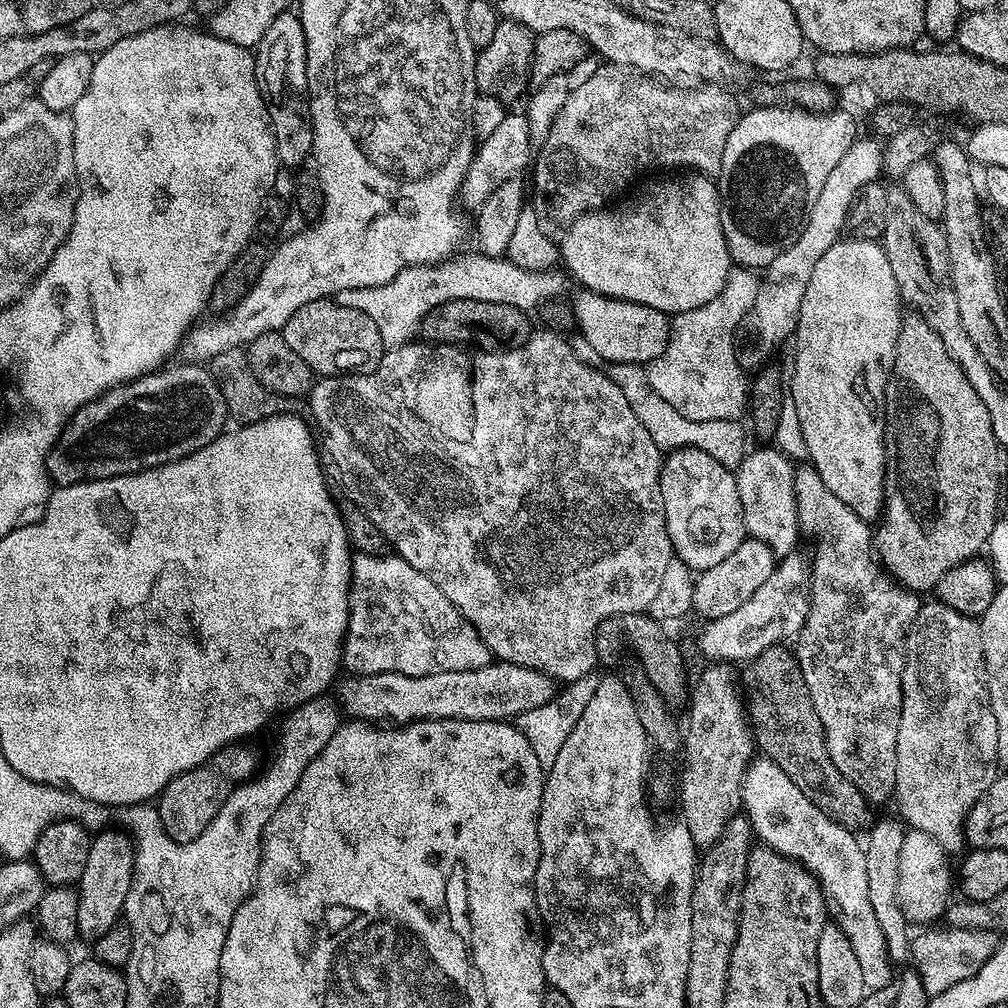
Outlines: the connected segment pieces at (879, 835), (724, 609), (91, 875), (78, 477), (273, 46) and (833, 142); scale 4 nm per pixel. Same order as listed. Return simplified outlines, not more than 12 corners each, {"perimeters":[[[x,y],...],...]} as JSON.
{"perimeters":[[[899,819],[873,823],[864,844],[870,906],[893,965],[910,956],[898,902]],[[766,542],[696,576],[692,612],[709,622],[738,610],[770,578]],[[127,831],[92,837],[78,885],[88,942],[121,923],[134,870]],[[199,363],[83,404],[48,452],[65,488],[157,468],[225,431]],[[278,14],[256,43],[277,161],[312,154],[306,34]],[[756,106],[718,173],[722,234],[763,270],[858,139],[848,112]]]}

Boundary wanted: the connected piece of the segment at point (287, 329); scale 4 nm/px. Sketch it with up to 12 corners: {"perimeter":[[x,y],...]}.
{"perimeter":[[335,298],[306,302],[286,346],[325,376],[372,372],[374,318]]}

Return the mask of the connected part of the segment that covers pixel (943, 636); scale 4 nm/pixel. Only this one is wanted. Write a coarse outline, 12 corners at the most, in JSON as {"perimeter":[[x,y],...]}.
{"perimeter":[[932,598],[904,640],[895,803],[963,853],[998,775],[979,623]]}

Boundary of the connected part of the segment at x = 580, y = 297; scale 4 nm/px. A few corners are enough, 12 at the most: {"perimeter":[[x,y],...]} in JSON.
{"perimeter":[[589,290],[570,300],[583,343],[612,364],[648,366],[665,313]]}

